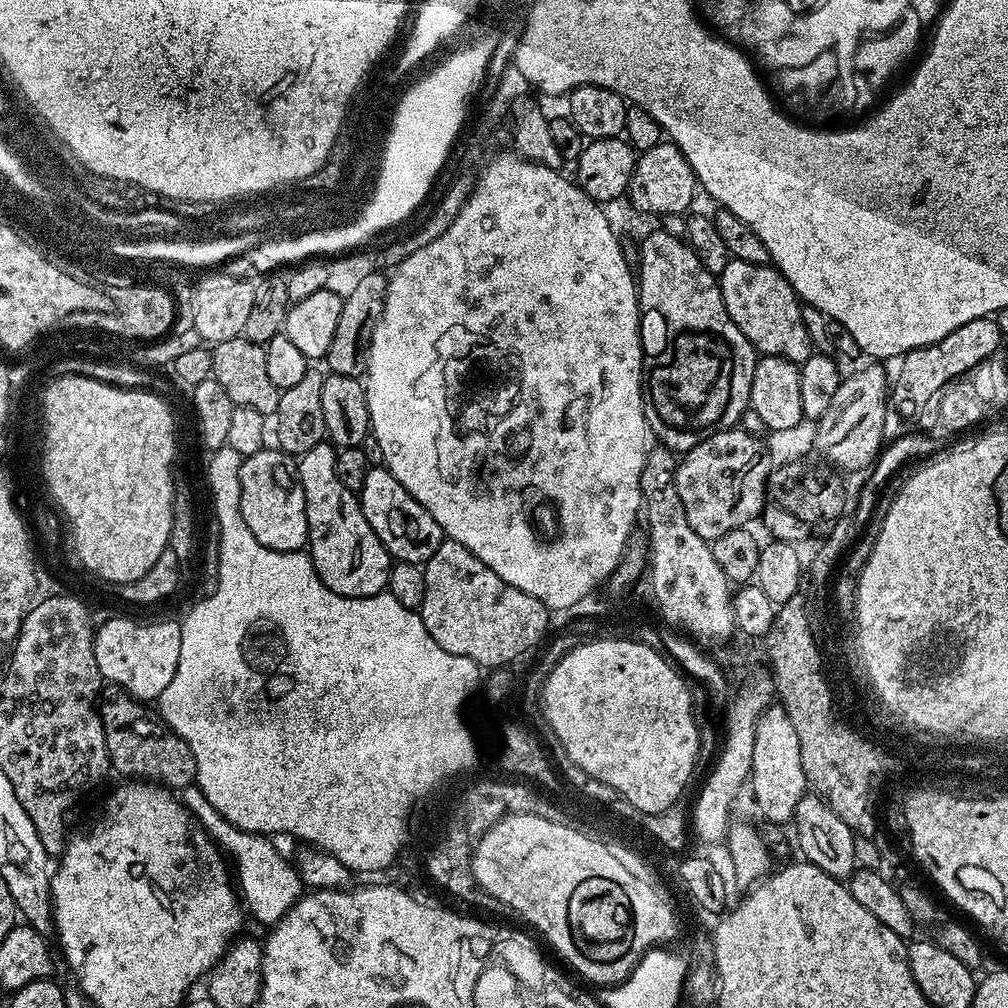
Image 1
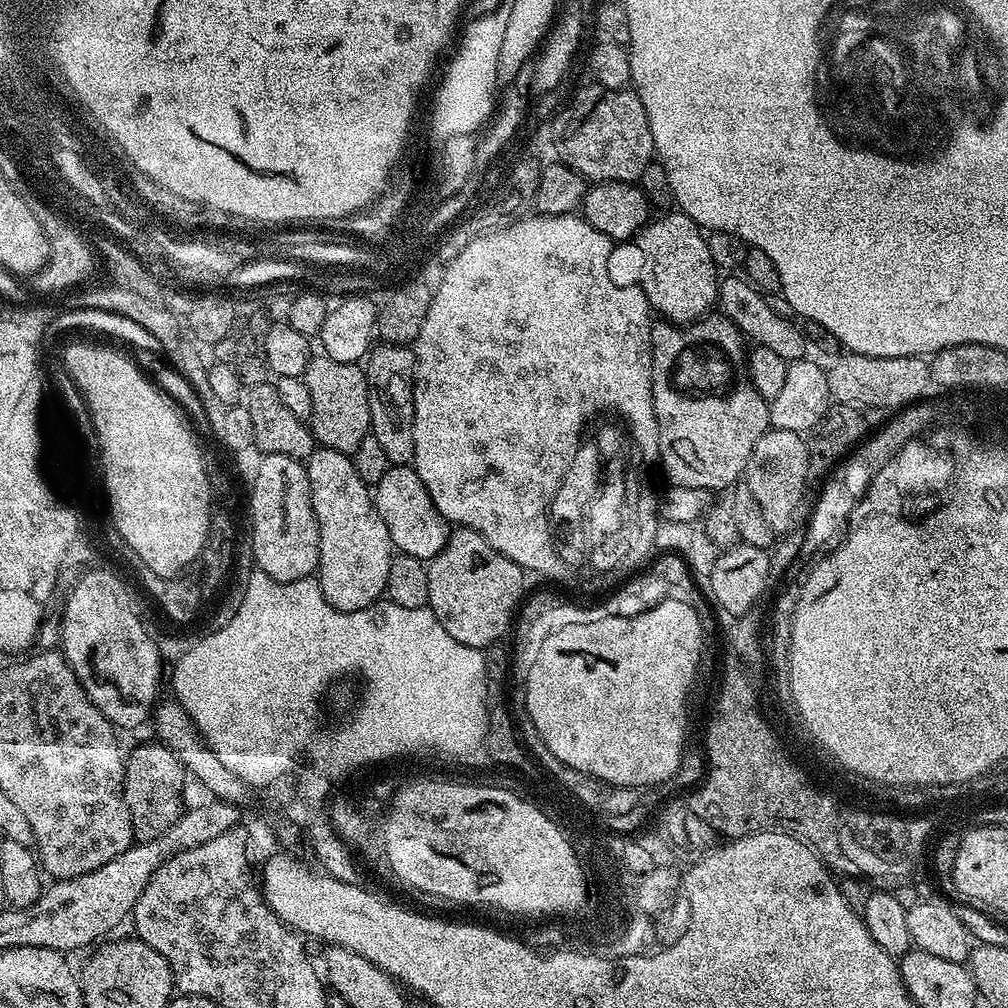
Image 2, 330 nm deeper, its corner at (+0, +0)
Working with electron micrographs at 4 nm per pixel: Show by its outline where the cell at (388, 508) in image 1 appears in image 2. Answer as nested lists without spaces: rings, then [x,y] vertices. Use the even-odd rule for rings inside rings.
[[[388,467],[386,474],[382,474],[382,478],[374,486],[374,503],[382,522],[386,522],[392,547],[397,553],[427,562],[434,559],[442,546],[446,546],[450,525],[442,518],[442,514],[438,514],[415,467]]]

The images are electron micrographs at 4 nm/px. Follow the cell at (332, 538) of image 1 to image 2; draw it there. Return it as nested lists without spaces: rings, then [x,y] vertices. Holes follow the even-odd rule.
[[[317,447],[306,461],[316,521],[320,524],[318,579],[330,606],[343,612],[362,610],[385,595],[386,574],[394,555],[386,522],[378,514],[369,485],[358,478],[349,453]]]

